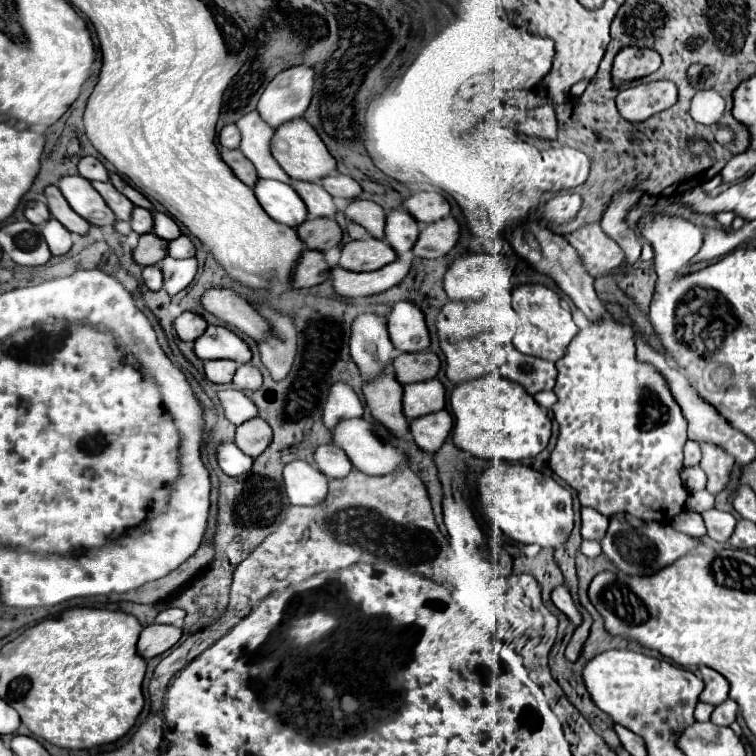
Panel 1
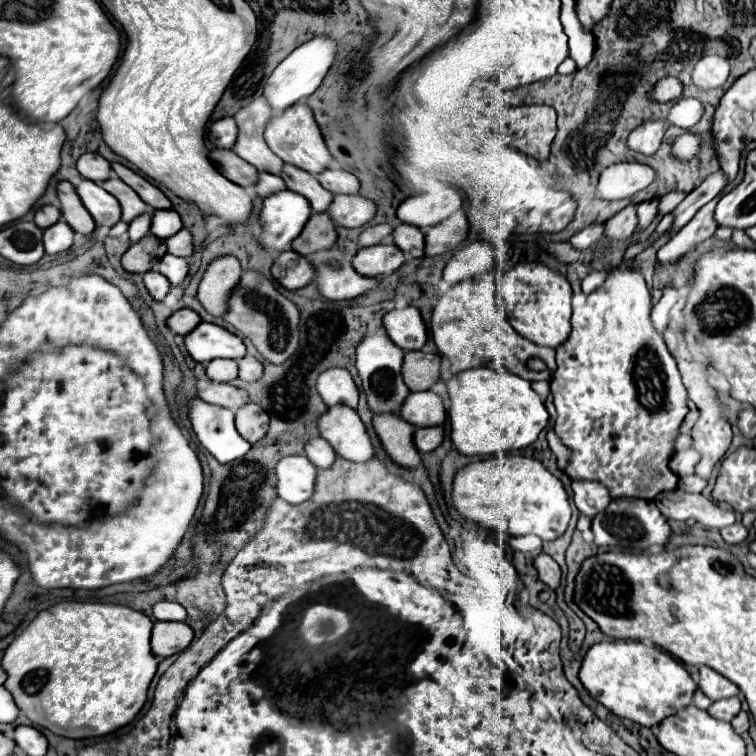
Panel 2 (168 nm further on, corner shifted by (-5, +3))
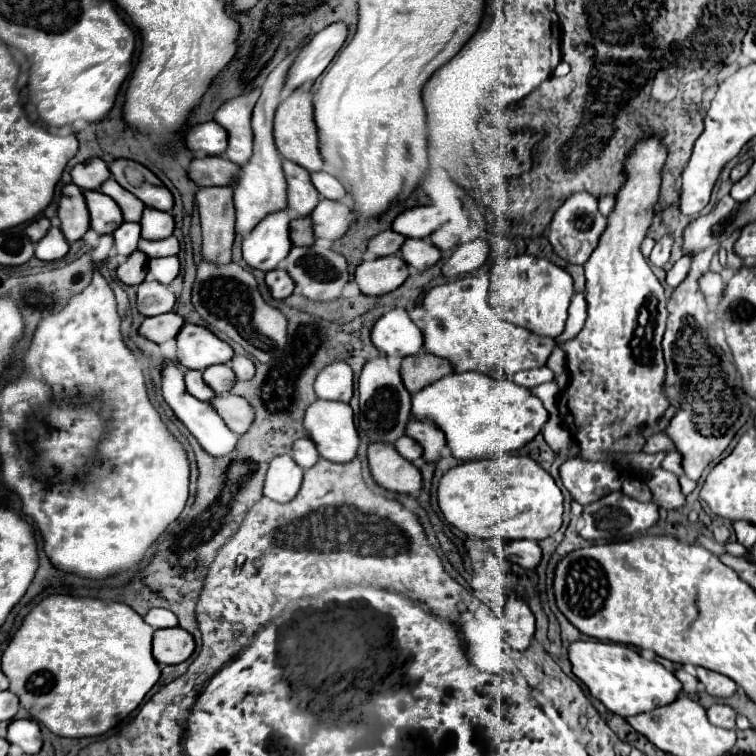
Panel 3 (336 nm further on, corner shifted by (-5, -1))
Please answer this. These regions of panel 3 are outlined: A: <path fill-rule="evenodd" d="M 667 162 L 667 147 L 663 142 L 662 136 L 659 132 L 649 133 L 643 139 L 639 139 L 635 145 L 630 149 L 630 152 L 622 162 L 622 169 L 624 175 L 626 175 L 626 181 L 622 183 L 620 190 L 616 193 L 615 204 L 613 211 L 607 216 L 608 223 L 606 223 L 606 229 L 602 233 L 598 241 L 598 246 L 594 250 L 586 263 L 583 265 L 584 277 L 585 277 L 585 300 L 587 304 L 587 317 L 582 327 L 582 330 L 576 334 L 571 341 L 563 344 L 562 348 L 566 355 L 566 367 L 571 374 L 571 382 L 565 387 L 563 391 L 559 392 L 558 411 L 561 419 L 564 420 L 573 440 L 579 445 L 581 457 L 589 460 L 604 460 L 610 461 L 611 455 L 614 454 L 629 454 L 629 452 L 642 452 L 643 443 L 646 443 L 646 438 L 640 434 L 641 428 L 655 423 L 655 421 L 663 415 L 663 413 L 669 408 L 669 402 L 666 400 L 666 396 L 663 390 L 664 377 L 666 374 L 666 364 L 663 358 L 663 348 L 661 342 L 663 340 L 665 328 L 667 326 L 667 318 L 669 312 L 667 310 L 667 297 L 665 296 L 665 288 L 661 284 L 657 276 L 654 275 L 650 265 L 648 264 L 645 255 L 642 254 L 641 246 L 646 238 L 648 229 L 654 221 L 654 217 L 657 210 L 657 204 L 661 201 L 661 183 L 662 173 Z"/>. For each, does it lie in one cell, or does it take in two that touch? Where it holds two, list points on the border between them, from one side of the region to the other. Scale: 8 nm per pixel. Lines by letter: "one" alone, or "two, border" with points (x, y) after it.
A: one

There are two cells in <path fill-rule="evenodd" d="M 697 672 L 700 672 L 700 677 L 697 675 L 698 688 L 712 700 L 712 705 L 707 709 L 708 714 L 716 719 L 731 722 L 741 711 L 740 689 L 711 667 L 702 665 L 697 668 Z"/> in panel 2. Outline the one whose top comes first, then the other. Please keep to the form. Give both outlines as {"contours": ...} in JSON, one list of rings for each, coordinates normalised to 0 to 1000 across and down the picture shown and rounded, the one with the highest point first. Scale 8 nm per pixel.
{"contours":[[[[929,880],[922,884],[922,889],[926,889],[926,896],[922,893],[923,910],[942,929],[980,919],[979,911],[976,911],[972,903],[964,901],[962,896],[952,893],[952,890],[944,888],[940,882]]],[[[964,922],[964,925],[954,925],[943,927],[937,939],[937,944],[947,951],[967,955],[978,940],[981,931],[981,922]]]]}

